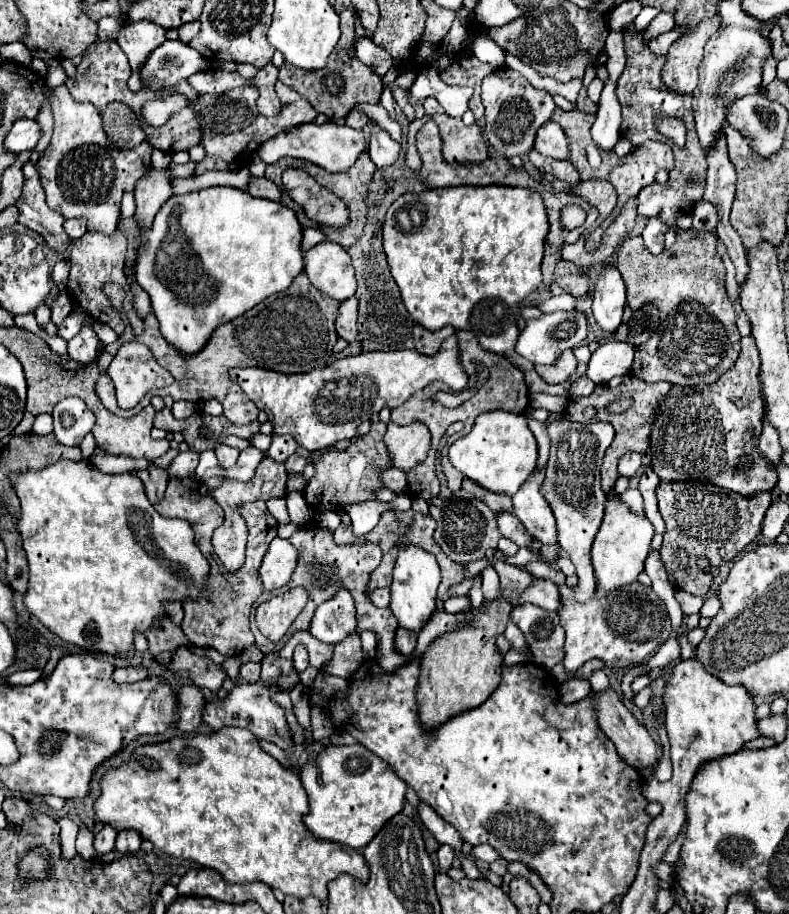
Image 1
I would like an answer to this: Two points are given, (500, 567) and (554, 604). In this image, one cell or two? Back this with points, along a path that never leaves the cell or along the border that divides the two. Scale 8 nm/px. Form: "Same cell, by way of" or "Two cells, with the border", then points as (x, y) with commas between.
Two cells, with the border (518, 605), (518, 600), (520, 599), (520, 596), (534, 583), (535, 579)

